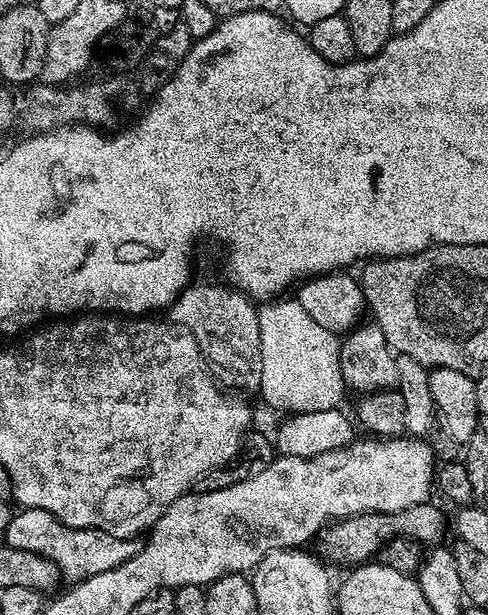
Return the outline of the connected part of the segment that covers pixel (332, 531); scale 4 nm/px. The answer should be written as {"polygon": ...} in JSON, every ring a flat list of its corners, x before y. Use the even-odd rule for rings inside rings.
{"polygon":[[433,502,416,504,402,512,370,512,362,515,345,517,333,522,319,536,320,549,330,561,347,567,355,567,369,562,386,542,396,537,412,538,424,545,435,544,448,529,447,516,434,506]]}

